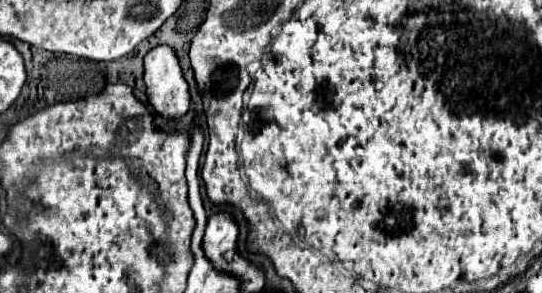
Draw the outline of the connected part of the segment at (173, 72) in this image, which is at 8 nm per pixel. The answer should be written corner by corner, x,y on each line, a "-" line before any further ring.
155,46
145,54
145,86
153,110
165,118
179,118
189,110
189,90
183,78
183,70
177,60
177,52
171,46

